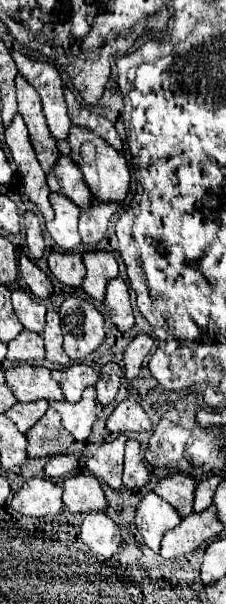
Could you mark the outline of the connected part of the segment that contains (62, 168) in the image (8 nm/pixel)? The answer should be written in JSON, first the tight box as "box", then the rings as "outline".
{"box":[47,155,91,211],"outline":[[[61,155],[55,169],[51,169],[47,183],[53,193],[65,195],[81,211],[87,211],[91,207],[91,191],[85,187],[79,167],[75,167],[75,163],[71,163],[71,159],[67,159],[65,155]]]}

